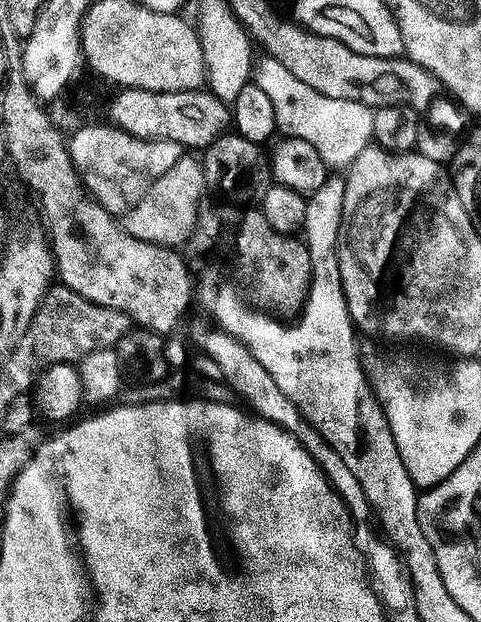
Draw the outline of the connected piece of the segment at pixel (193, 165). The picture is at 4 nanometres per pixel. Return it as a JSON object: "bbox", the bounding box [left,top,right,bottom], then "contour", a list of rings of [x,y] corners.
{"bbox":[124,155,208,251],"contour":[[[183,155],[176,167],[160,178],[148,191],[148,195],[144,195],[142,202],[130,210],[124,225],[133,237],[175,251],[181,250],[181,245],[191,244],[198,212],[204,204],[205,197],[202,196],[208,192],[203,162],[194,157],[197,156]]]}

